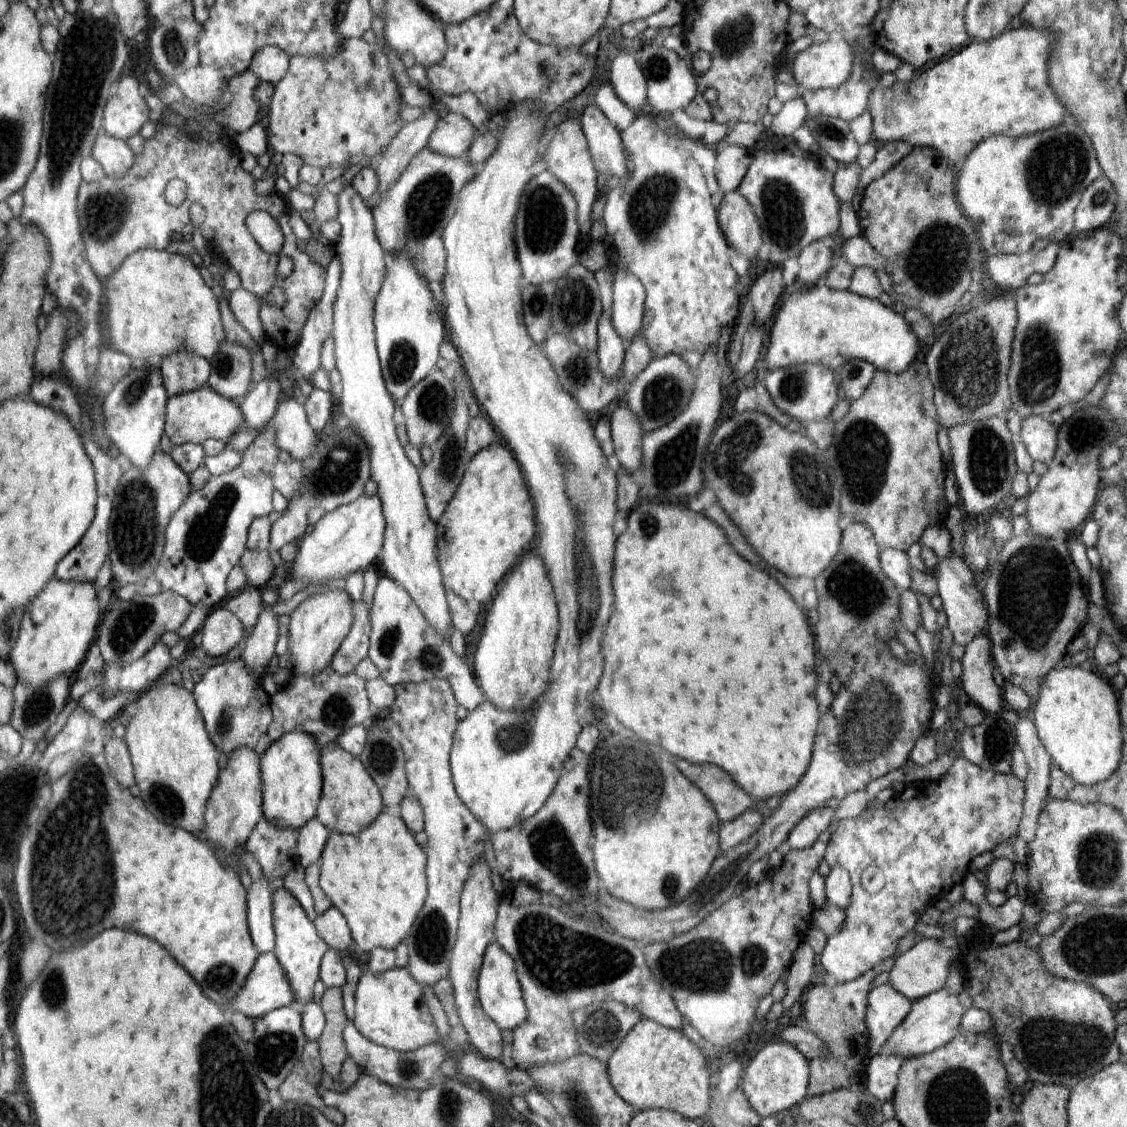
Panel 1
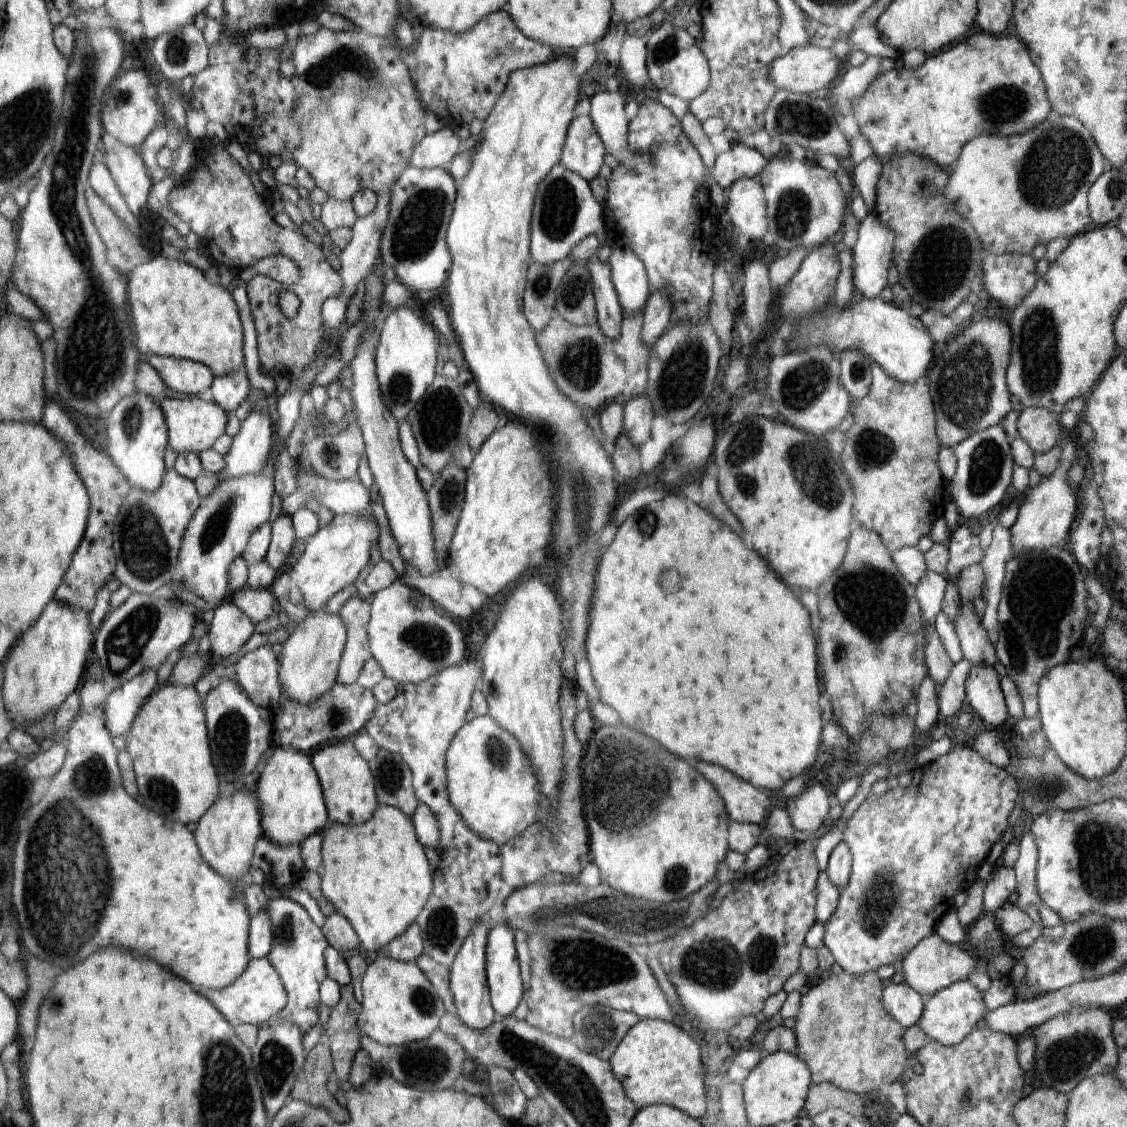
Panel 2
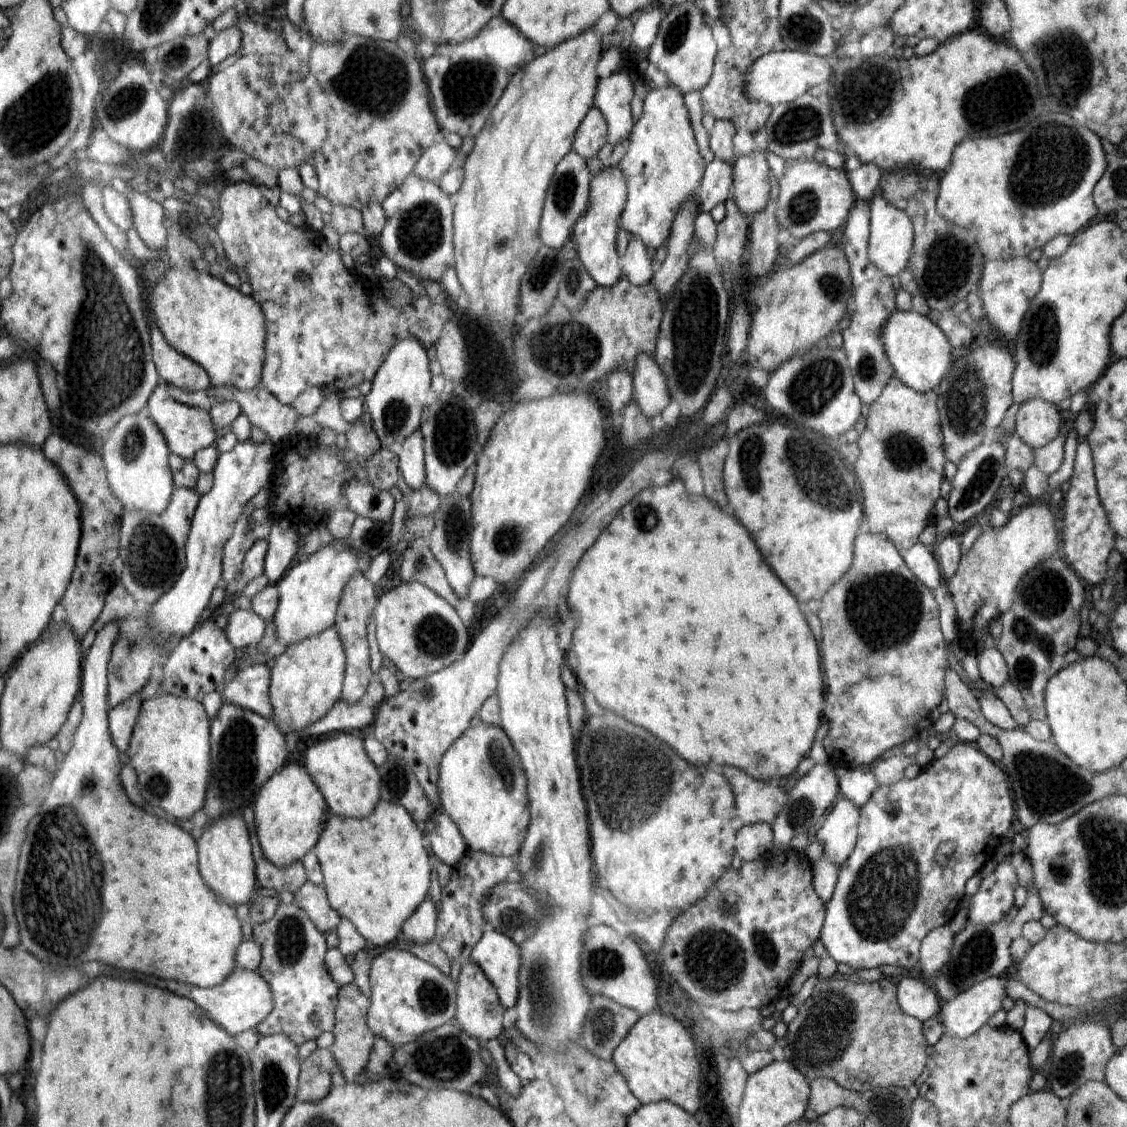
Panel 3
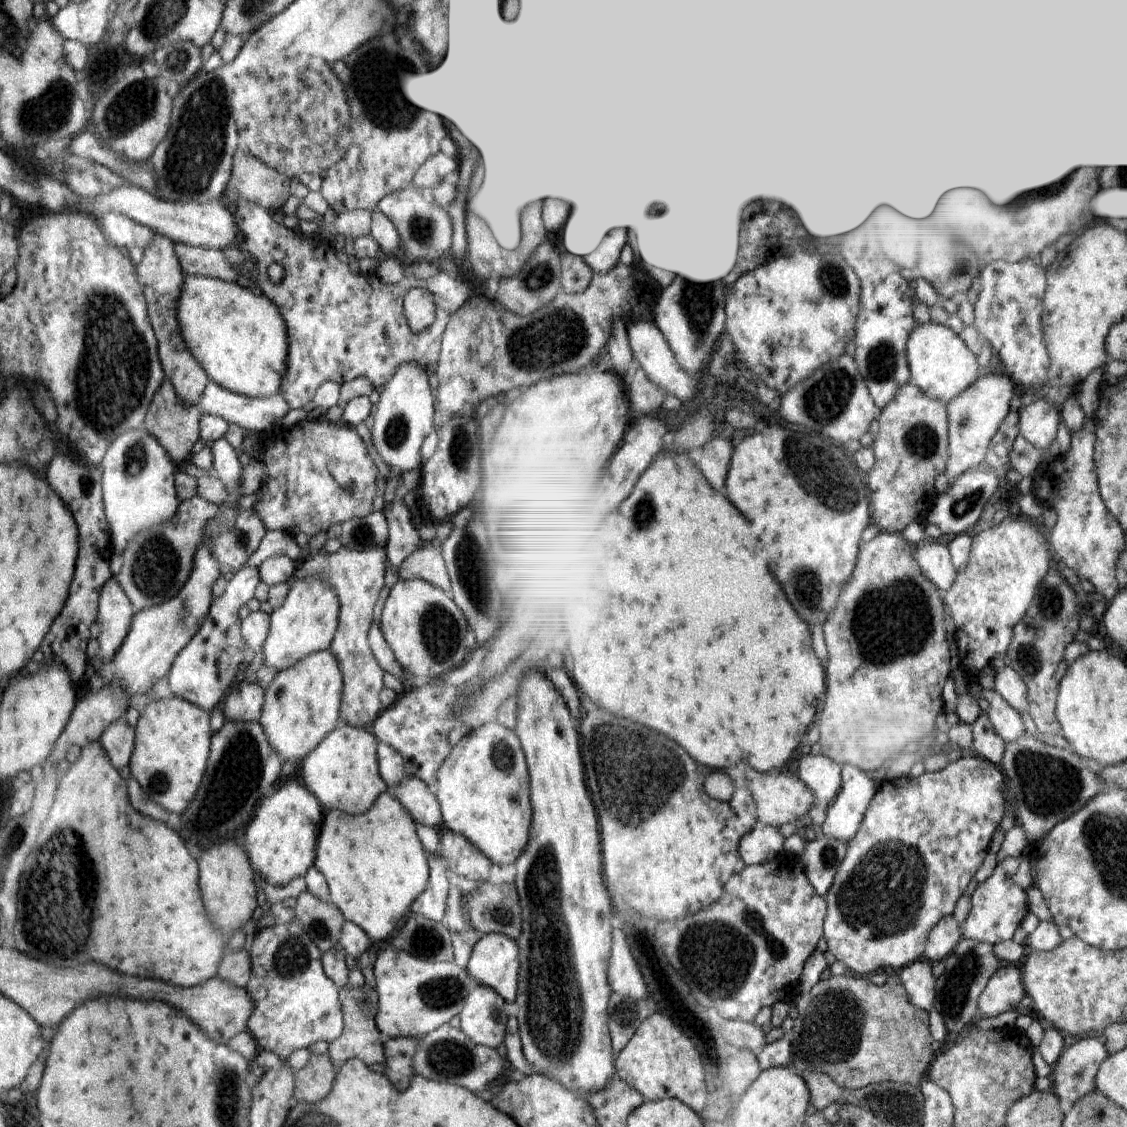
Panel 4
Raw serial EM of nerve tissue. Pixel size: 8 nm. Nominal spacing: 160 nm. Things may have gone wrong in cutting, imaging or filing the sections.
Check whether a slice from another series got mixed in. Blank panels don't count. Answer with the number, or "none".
none

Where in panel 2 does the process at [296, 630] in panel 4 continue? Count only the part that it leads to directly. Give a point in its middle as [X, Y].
[332, 559]

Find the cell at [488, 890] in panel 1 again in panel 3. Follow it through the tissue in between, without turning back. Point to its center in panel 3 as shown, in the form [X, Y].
[479, 1015]

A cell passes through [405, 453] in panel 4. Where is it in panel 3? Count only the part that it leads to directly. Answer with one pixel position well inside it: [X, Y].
[399, 393]

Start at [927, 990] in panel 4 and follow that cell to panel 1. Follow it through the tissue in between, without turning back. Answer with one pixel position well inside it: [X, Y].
[887, 1008]

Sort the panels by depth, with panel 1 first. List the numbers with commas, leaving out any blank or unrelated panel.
1, 2, 3, 4

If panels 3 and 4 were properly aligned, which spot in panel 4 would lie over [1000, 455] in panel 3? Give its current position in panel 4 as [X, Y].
[1000, 455]

